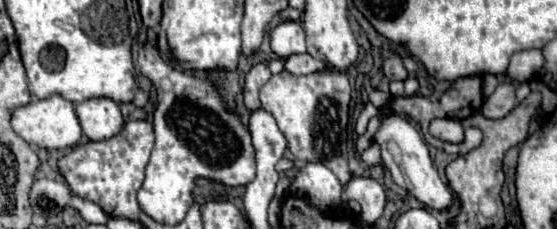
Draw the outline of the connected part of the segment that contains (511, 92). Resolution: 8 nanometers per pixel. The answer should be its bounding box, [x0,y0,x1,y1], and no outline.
[483,82,517,118]

